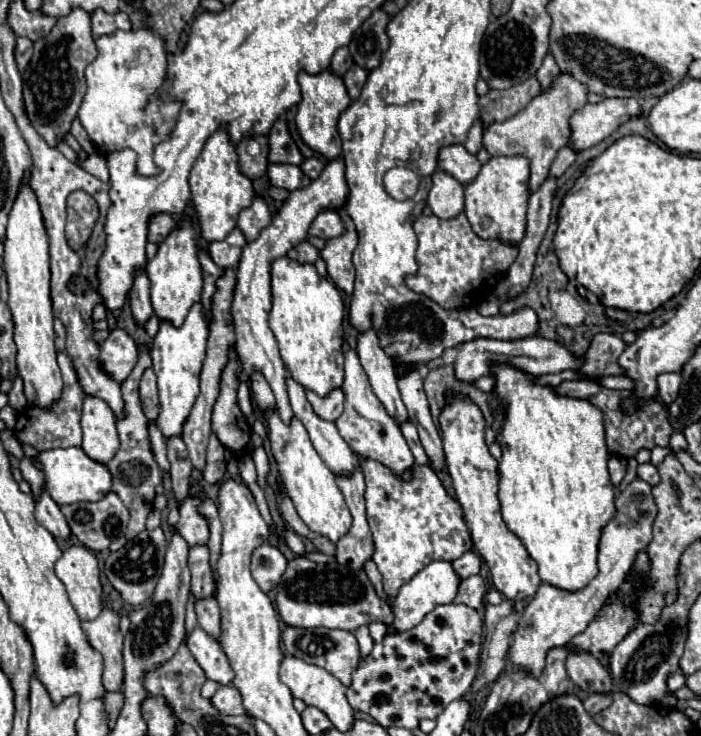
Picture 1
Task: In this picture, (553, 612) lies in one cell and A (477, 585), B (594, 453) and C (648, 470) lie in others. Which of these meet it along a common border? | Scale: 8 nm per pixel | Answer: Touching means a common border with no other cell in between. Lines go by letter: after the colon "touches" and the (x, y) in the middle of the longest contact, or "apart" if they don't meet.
A: apart
B: touches (596, 557)
C: touches (644, 481)

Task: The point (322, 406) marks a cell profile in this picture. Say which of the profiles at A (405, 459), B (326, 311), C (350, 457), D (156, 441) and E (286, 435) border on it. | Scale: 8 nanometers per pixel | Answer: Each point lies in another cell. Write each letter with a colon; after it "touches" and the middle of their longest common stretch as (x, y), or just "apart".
A: touches (342, 405)
B: touches (320, 395)
C: touches (314, 411)
D: apart
E: apart

